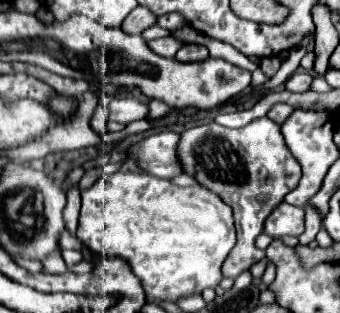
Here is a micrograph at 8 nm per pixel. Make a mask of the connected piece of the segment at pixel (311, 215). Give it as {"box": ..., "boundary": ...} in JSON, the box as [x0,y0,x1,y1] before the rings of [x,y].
{"box":[298,204,322,244],"boundary":[[[312,204],[304,206],[304,212],[306,212],[306,230],[304,230],[304,234],[298,236],[300,244],[312,242],[314,234],[318,234],[318,230],[322,228],[322,214]]]}

